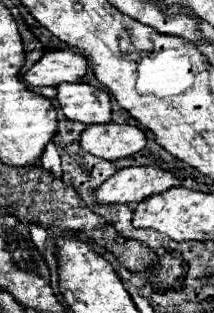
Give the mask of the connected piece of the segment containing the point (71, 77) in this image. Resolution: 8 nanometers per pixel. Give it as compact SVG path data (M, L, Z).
M49 50L23 74L23 80L31 86L57 86L59 82L79 82L85 70L87 62L81 54L71 50Z

